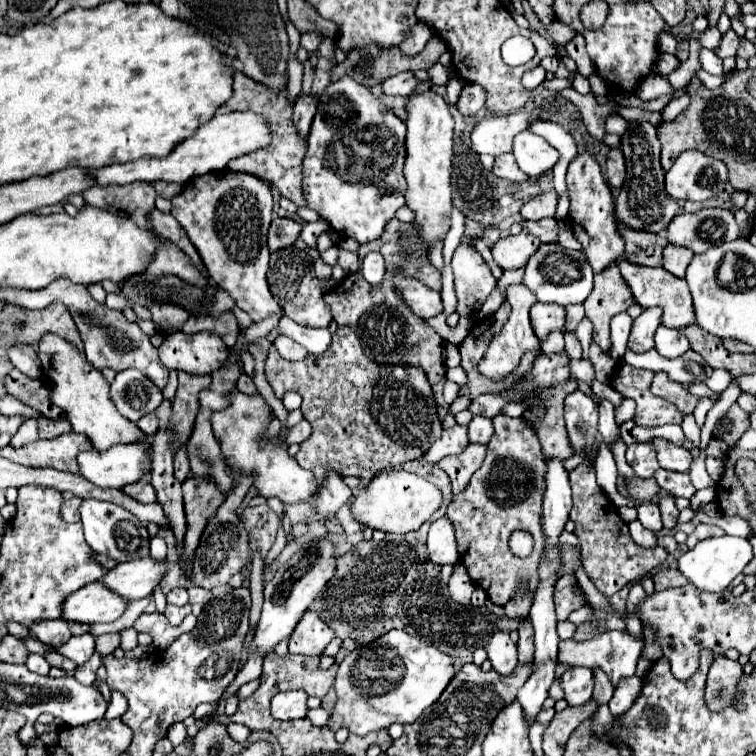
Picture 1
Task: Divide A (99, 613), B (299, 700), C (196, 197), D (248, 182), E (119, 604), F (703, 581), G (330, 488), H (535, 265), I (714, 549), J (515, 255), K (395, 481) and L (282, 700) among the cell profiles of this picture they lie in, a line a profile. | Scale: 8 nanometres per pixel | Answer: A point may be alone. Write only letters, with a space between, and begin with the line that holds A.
A E
B L
C D
F I
G
H
J
K

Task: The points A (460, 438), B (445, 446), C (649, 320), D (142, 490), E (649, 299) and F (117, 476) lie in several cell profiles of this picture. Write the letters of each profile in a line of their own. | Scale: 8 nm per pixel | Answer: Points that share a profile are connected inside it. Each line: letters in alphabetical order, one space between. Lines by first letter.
A B
C
D
E
F

